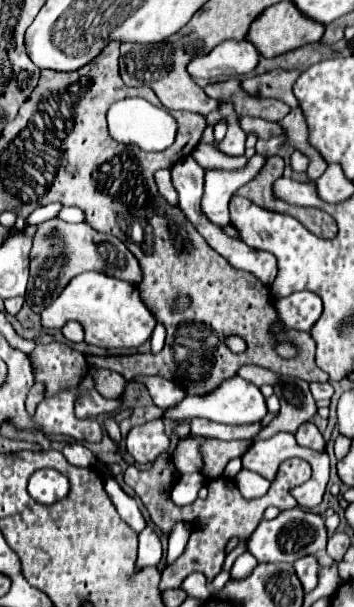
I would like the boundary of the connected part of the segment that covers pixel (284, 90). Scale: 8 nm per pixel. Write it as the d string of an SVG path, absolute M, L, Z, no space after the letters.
M277 68L277 70L265 72L263 75L245 79L241 82L241 87L251 96L279 98L279 100L291 104L291 108L297 108L299 100L295 100L293 84L299 76L301 76L301 70L297 70L297 68L293 68L293 70Z

